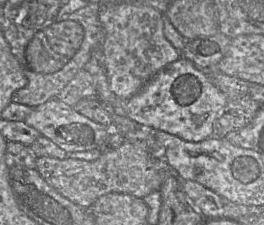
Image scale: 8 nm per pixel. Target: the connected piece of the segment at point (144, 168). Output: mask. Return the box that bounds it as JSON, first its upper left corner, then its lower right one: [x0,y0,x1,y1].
[36,140,175,209]

